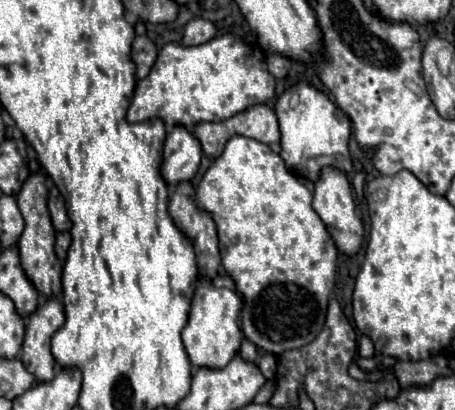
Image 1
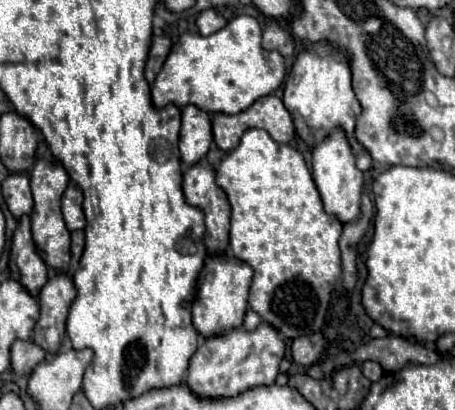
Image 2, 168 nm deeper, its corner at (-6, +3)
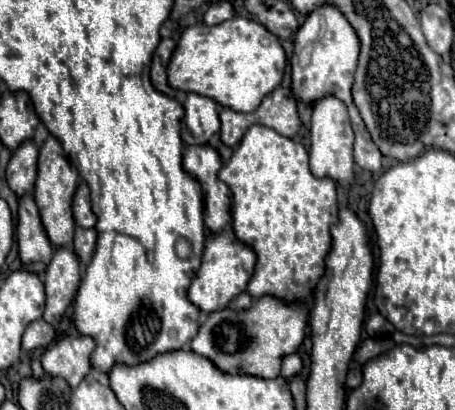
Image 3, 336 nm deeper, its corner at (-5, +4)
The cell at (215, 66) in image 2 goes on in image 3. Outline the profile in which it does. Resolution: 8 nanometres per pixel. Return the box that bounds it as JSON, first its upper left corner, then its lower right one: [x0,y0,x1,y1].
[167,16,287,112]

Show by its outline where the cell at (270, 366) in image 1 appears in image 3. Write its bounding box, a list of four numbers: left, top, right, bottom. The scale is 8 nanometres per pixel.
[281,354,301,380]

